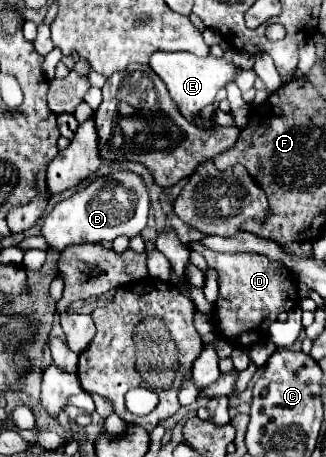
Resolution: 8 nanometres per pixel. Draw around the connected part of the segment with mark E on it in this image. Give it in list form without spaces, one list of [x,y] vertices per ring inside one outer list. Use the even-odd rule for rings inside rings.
[[[156,52],[152,54],[148,64],[164,80],[172,100],[178,104],[182,116],[190,124],[194,124],[194,120],[202,114],[202,110],[216,100],[216,94],[222,88],[226,88],[230,82],[236,80],[236,70],[238,70],[234,62],[226,62],[224,58],[214,58],[214,56],[200,58],[190,52],[172,52],[172,54]]]

